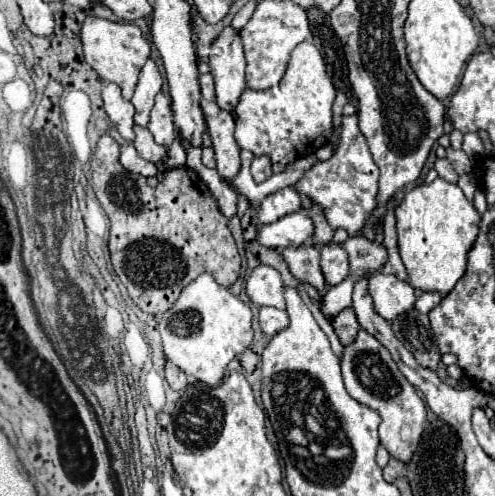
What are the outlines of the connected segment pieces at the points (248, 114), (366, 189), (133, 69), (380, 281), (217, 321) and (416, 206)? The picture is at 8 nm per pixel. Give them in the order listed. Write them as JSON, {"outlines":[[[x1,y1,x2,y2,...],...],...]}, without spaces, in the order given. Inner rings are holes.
{"outlines":[[[311,42,295,46,285,76,277,86,267,90,247,88,235,108,237,128,235,140,241,148,251,150,255,156,269,156,271,162,287,166,295,158,311,154,323,146,331,132,331,104,335,100,335,88,325,72,321,52]],[[343,116,339,142,341,142,339,150,335,150,335,154,329,160,315,164,315,168,311,168,311,172,307,172,307,176,303,176,303,180,299,180,295,188,301,194,307,194,319,206,323,206,331,228,345,228,349,236,357,236,367,216,375,208,379,168,375,166,371,152,357,128,357,116],[333,206,343,206,343,208,333,208]],[[87,16,81,28,81,42,87,64,99,74,103,82,115,82,123,90,123,98,131,100,139,72,149,58,149,42,143,38,141,30,131,22,109,22,97,16]],[[381,272,371,274,369,278,369,294,373,298,377,314,381,314,385,320,395,320,397,316,413,310,415,306,415,290,395,278,395,276,383,276]],[[203,272,187,288,183,288,177,302,159,320,165,356,187,376,193,376,209,386,219,386,227,364,237,354,243,354,253,340,251,318,253,312,247,304,243,304,227,288,219,286,211,274]],[[437,178,431,184,421,184,409,190,395,208,395,218,399,252,409,274,409,284,415,290,439,292,441,296,447,296,465,274,467,252,479,232,479,212,457,184]]]}

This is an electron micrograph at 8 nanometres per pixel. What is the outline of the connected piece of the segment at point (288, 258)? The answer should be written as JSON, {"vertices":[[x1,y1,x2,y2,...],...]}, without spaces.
{"vertices":[[303,244,299,248,285,248,281,256,299,282,311,284,321,294,325,294,325,280,319,268,319,248,315,248,313,244]]}

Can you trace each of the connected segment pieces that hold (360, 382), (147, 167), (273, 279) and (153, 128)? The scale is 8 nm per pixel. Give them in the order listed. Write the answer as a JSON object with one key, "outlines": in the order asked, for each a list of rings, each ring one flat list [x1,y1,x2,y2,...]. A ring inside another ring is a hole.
{"outlines":[[[359,330,355,340,343,346,341,372,347,392,361,404,373,408,381,416,379,440,387,452,403,462,409,462,423,434,423,424,427,418,427,406,417,390,407,382,407,378,397,368,395,360,387,348,369,332]],[[125,144,125,146,121,148,121,164,123,164,129,172,137,172,137,174,147,176,147,178,159,174,157,166,151,164,151,162,147,162,147,160,143,160,143,158,137,154,137,150,135,150,133,144]],[[257,266,249,280,245,282,245,292,257,306,273,306,283,310,285,308,285,296,283,296,283,280,281,274,271,266]],[[157,94,155,106,151,108,151,118,147,124,149,132,153,134,155,142,161,146,171,146,175,140,175,128,173,128,173,116,169,108,169,98,165,94]]]}

